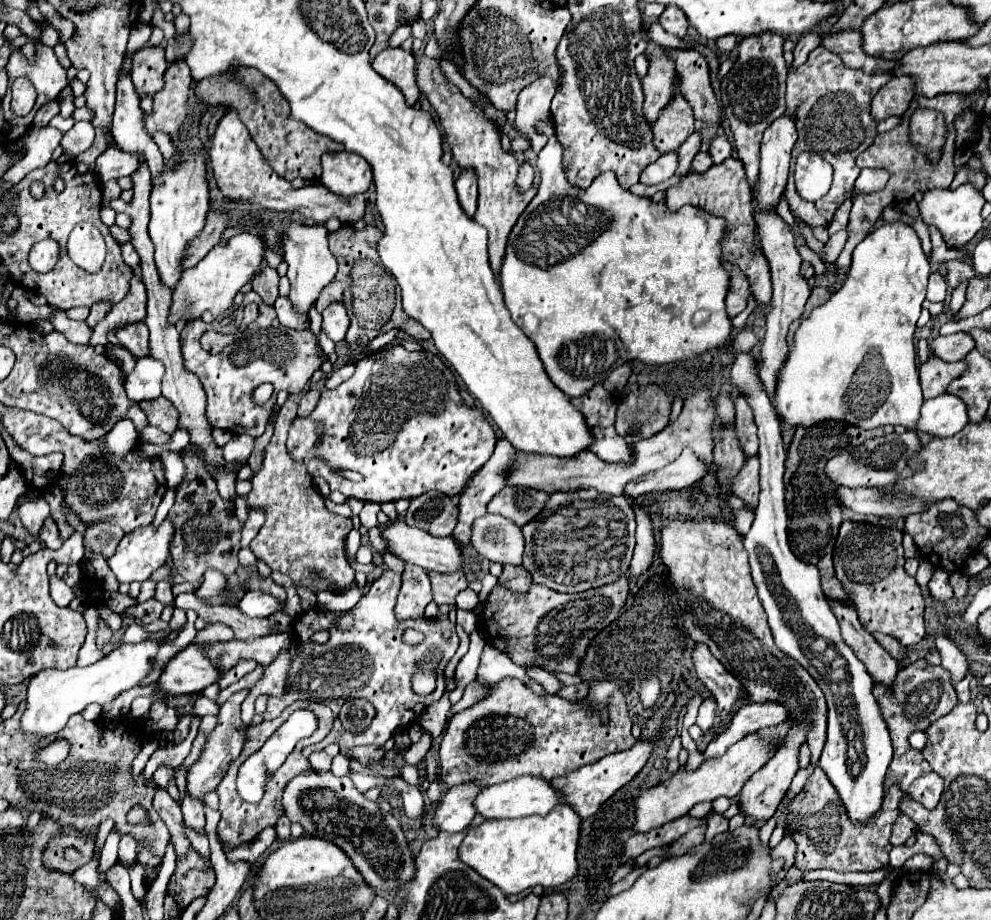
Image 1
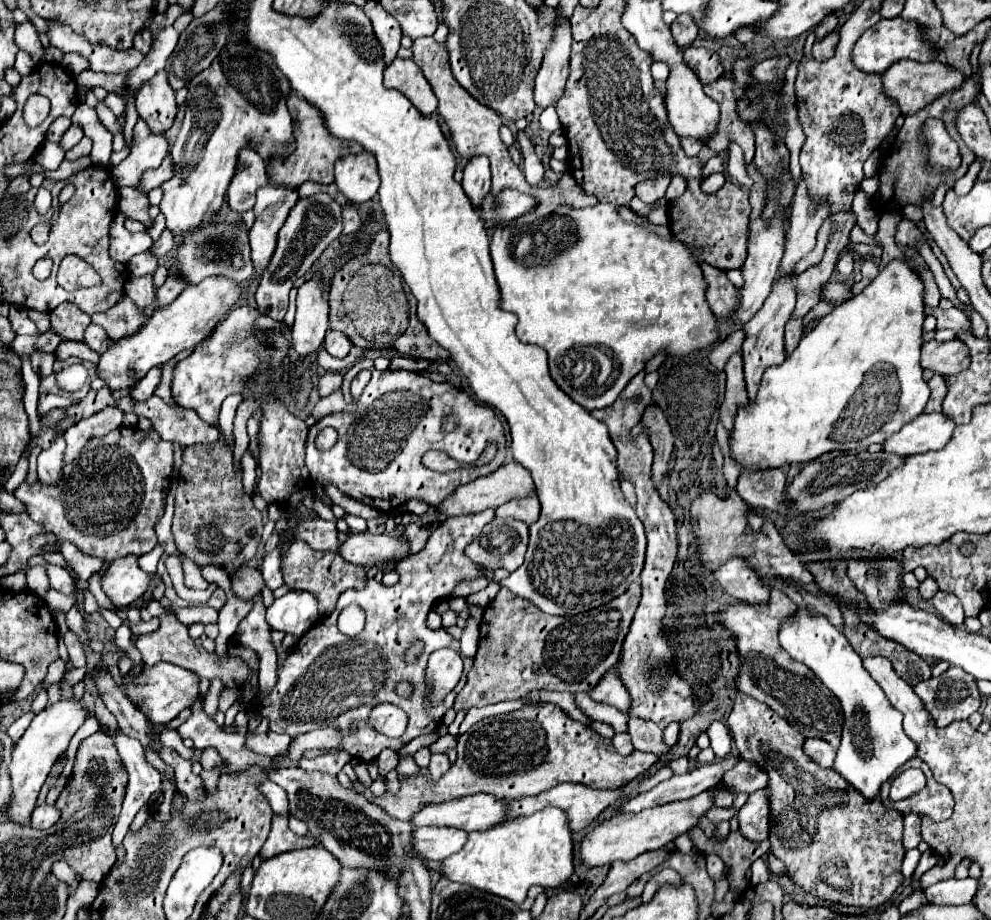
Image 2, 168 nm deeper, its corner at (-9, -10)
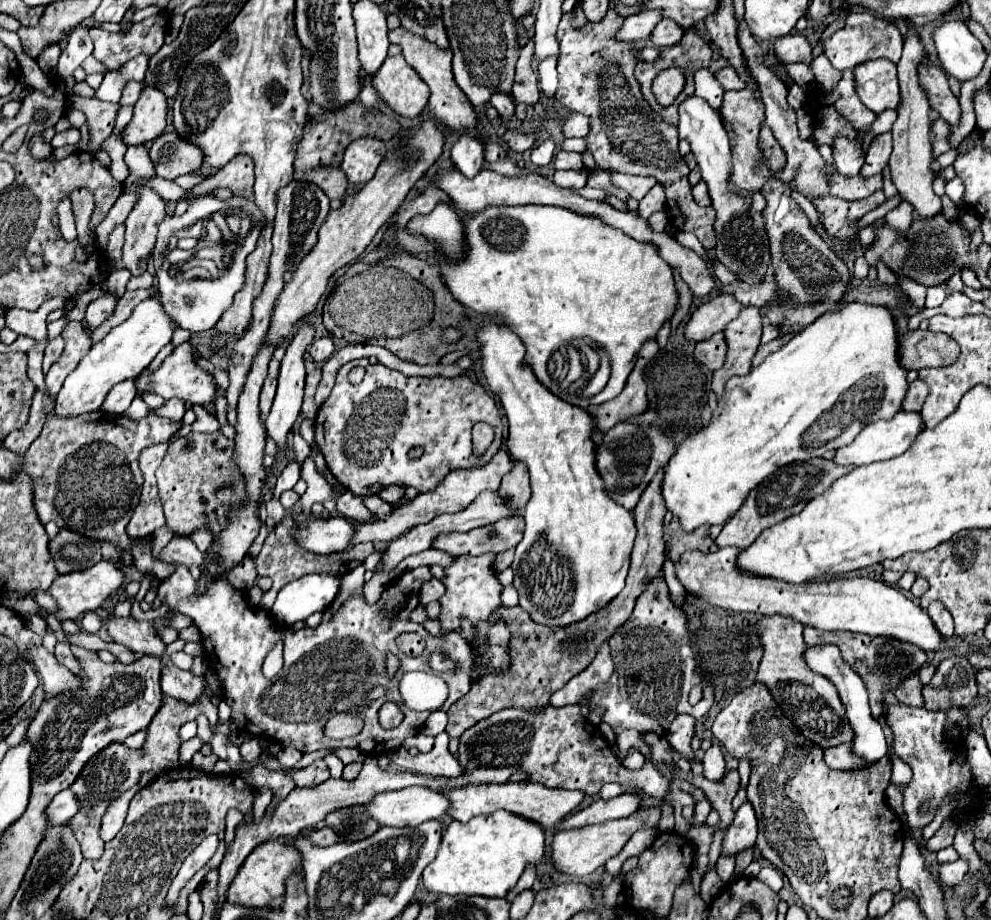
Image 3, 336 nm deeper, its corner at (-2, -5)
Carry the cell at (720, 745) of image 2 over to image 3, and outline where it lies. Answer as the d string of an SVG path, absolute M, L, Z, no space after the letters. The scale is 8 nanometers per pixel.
M714 742L714 744L706 750L702 764L704 764L704 776L706 776L708 780L720 780L720 778L724 776L726 766L724 766L724 754L722 754L720 744Z

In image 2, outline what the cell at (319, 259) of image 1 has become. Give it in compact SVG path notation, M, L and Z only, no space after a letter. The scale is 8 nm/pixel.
M315 277L299 287L297 315L291 329L293 349L301 359L319 351L329 329L329 305L323 297L323 281Z

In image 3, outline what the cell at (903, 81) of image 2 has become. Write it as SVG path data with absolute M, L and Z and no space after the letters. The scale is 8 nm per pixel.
M872 60L854 68L856 92L866 108L880 114L888 108L898 108L902 102L896 78L896 64L888 60Z

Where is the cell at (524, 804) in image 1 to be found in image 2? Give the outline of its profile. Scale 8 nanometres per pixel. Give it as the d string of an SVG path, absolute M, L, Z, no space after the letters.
M485 793L445 803L423 805L413 817L415 827L455 827L463 831L485 831L505 821L507 805L501 799Z

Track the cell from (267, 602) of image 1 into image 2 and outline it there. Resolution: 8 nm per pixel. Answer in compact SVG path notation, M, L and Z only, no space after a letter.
M289 591L287 595L273 601L267 609L267 623L283 633L303 635L319 621L317 599L309 591Z

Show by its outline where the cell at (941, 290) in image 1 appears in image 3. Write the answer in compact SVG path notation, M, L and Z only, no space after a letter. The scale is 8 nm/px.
M930 286L926 306L928 308L938 308L944 302L944 298L946 298L946 294L944 294L944 290L940 290L940 286Z

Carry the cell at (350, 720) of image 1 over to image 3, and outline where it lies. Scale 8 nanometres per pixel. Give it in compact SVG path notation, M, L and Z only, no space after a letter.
M386 702L386 704L380 708L378 718L380 718L380 726L382 726L382 728L396 728L396 726L402 722L404 714L400 712L400 708L398 708L394 702Z

